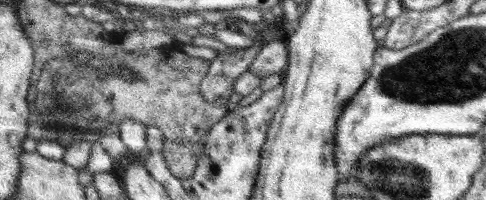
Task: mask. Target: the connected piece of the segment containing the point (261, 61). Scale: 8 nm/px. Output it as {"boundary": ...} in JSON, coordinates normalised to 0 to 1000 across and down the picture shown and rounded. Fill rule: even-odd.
{"boundary":[[[553,200],[533,250],[521,310],[512,325],[512,360],[545,390],[553,370],[582,370],[593,325],[593,230],[584,200]]]}

